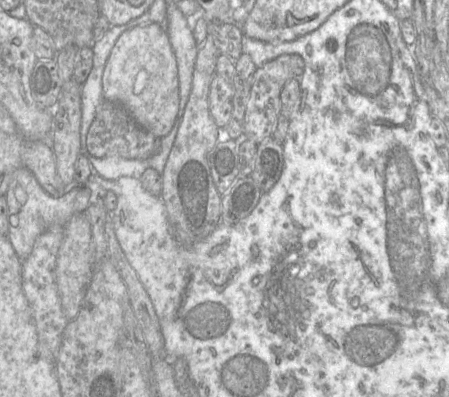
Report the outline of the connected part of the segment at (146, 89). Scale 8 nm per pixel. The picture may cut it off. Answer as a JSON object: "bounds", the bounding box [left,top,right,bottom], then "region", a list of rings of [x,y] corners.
{"bounds":[103,24,178,138],"region":[[[164,24],[139,25],[125,31],[114,45],[103,78],[105,100],[124,106],[135,121],[157,138],[170,133],[178,116],[178,67]]]}

